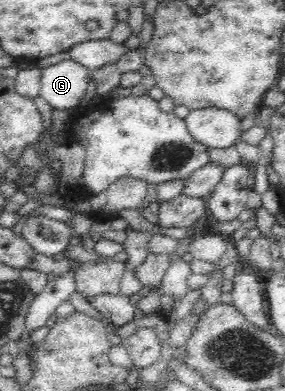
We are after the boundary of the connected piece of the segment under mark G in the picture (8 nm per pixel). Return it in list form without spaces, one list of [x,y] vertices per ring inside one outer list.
[[[70,59],[41,69],[39,96],[53,110],[67,110],[81,107],[89,98],[88,71]]]

